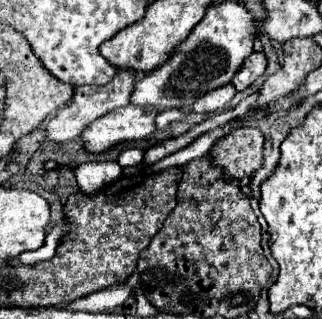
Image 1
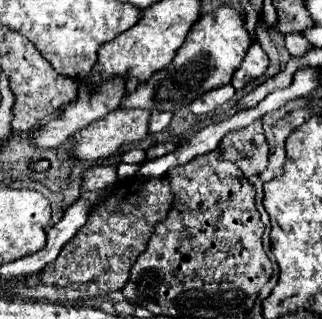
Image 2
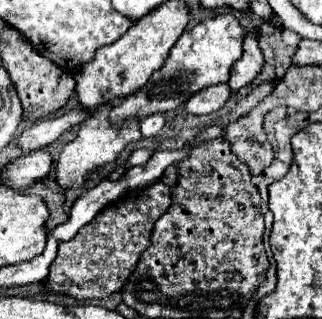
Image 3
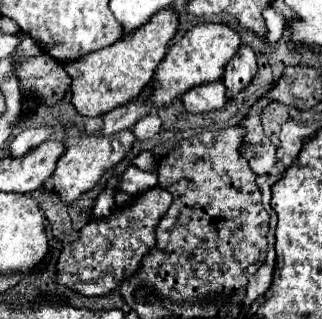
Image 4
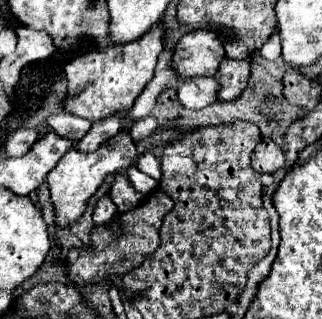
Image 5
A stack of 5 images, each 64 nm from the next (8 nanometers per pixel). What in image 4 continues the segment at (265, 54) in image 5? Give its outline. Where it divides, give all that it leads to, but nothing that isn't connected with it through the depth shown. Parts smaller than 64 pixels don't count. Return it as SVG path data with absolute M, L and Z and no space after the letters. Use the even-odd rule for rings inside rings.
M270 6L264 10L264 18L266 18L266 26L268 26L268 46L274 50L278 46L278 42L282 40L282 32L284 32L284 24L280 14L276 14L276 10Z

